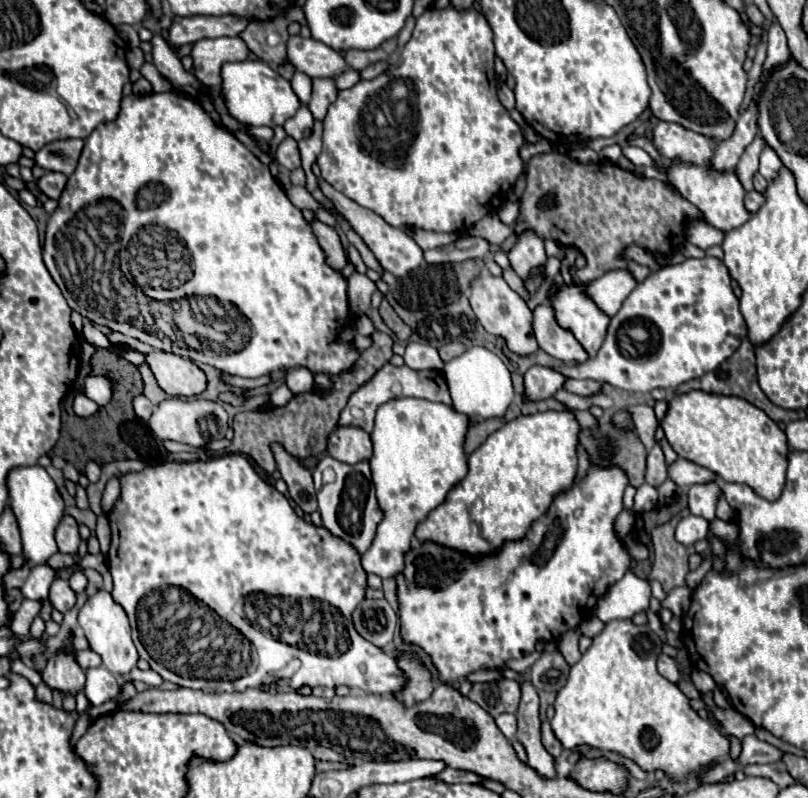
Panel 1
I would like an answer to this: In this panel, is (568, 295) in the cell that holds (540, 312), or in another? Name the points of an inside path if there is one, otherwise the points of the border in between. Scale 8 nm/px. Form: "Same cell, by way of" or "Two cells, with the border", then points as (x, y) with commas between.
Two cells, with the border (549, 300), (555, 309), (557, 322), (563, 328), (573, 332), (579, 344), (589, 355), (589, 359)

